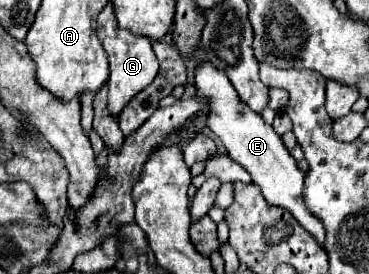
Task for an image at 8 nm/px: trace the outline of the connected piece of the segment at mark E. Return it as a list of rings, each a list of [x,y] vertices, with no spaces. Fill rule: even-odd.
[[[203,61],[195,69],[195,87],[197,87],[197,97],[207,103],[207,127],[221,139],[225,145],[227,153],[231,159],[235,159],[239,165],[243,165],[251,177],[253,183],[259,185],[263,197],[267,199],[269,205],[283,207],[289,211],[315,239],[319,245],[323,245],[325,239],[325,229],[321,221],[317,221],[303,203],[303,179],[305,173],[297,167],[297,161],[287,153],[283,139],[273,131],[271,125],[263,121],[259,113],[253,113],[247,105],[241,103],[237,97],[237,91],[233,89],[229,77],[225,71],[217,69],[215,65],[209,65],[209,61]]]

